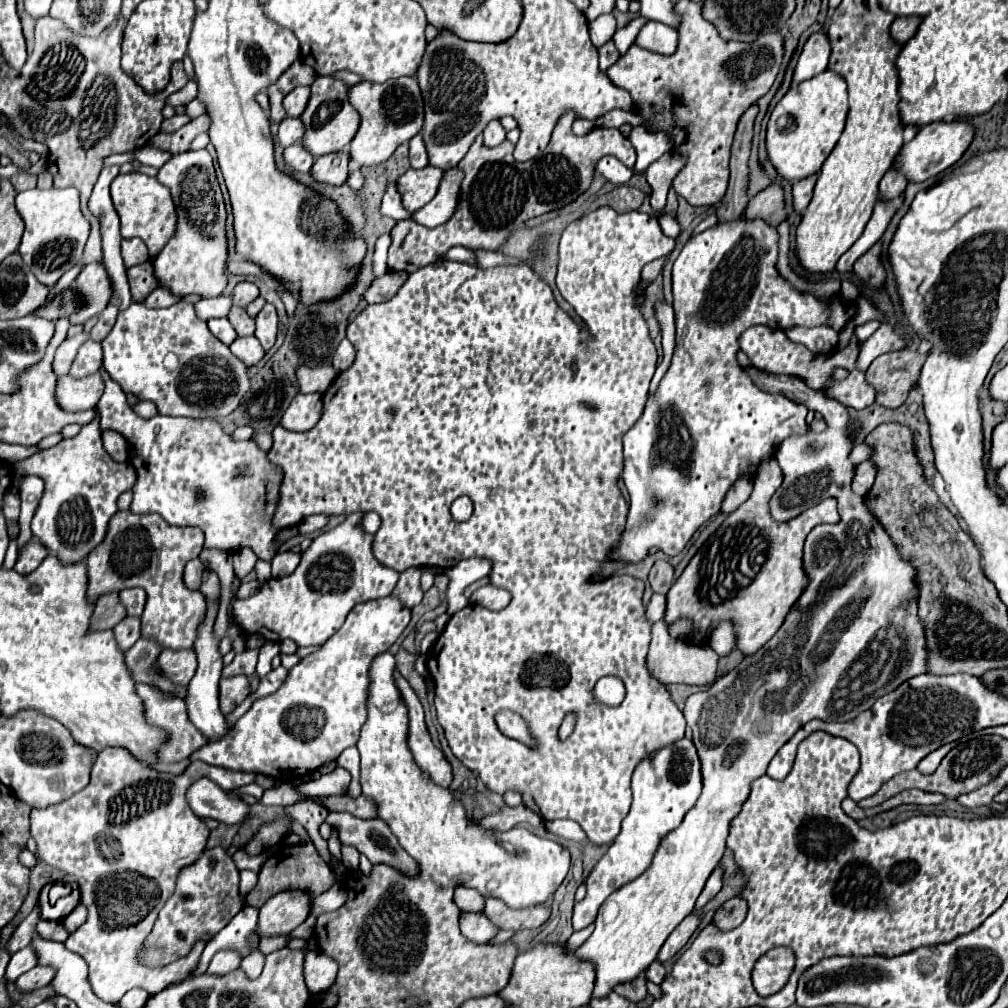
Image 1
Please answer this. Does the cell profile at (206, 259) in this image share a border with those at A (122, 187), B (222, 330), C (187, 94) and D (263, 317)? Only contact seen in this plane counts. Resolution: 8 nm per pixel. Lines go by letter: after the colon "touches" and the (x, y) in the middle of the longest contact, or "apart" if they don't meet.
A: touches (175, 214)
B: apart
C: apart
D: apart

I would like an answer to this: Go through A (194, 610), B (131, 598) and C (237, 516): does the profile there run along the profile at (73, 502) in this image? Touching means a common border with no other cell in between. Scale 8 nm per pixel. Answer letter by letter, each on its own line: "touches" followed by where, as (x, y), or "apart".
A: touches (104, 535)
B: apart
C: touches (135, 473)

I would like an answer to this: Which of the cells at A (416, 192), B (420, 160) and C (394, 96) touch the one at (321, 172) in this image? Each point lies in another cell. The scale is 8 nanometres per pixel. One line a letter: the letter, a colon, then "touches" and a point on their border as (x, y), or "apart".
A: apart
B: apart
C: touches (348, 155)

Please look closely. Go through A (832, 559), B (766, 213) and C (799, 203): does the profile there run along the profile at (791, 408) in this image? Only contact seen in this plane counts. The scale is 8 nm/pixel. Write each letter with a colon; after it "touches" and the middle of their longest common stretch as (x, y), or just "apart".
A: touches (773, 392)
B: touches (759, 219)
C: apart

